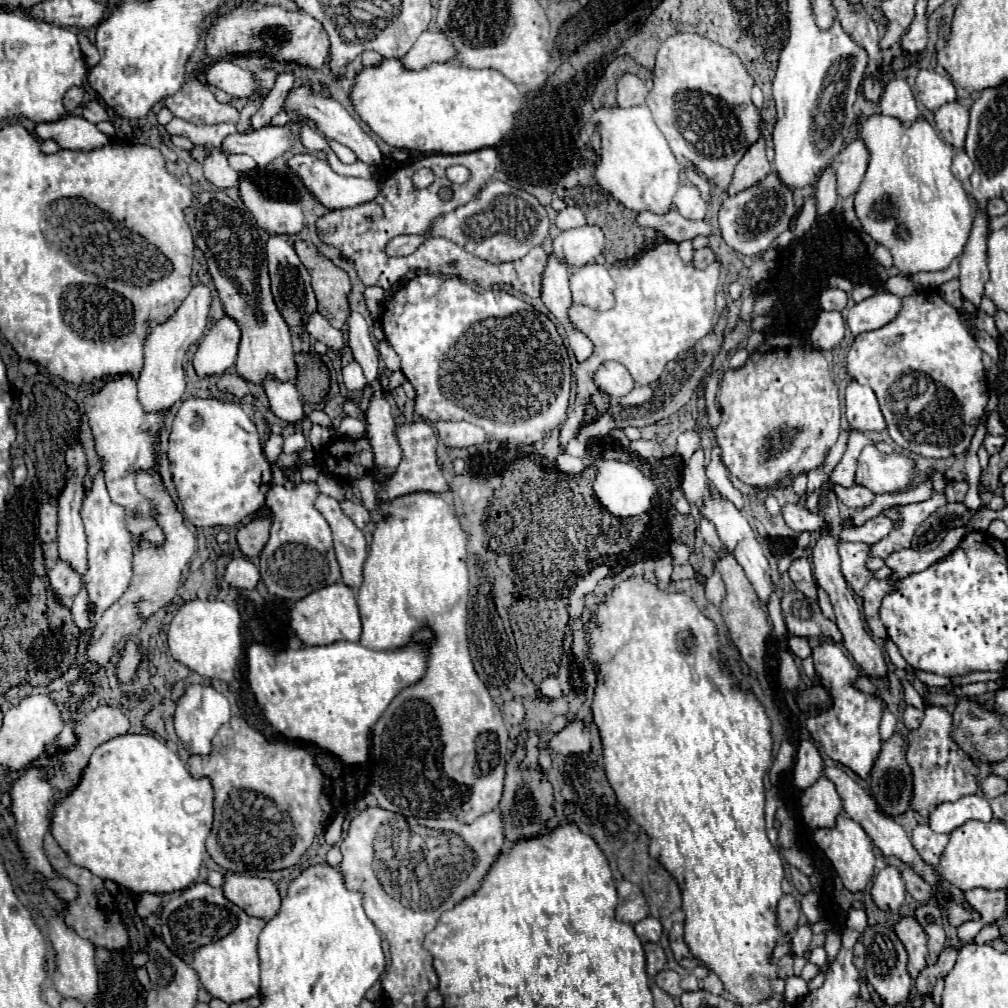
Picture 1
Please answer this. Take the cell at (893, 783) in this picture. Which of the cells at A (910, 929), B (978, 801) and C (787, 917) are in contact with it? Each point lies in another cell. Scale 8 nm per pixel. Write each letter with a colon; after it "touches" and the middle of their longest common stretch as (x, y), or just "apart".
A: apart
B: apart
C: apart

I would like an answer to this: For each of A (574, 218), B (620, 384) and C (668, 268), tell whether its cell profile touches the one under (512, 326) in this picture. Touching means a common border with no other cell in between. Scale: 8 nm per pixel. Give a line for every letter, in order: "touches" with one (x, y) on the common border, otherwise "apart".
A: apart
B: apart
C: touches (567, 414)

